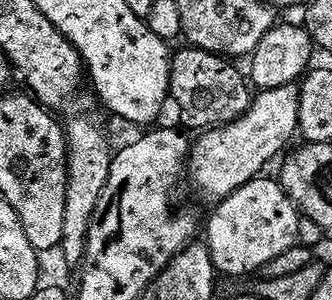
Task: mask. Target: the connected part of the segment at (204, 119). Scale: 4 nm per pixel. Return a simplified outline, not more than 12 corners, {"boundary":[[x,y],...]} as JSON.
{"boundary":[[190,45],[172,60],[181,125],[204,131],[241,118],[246,76]]}

